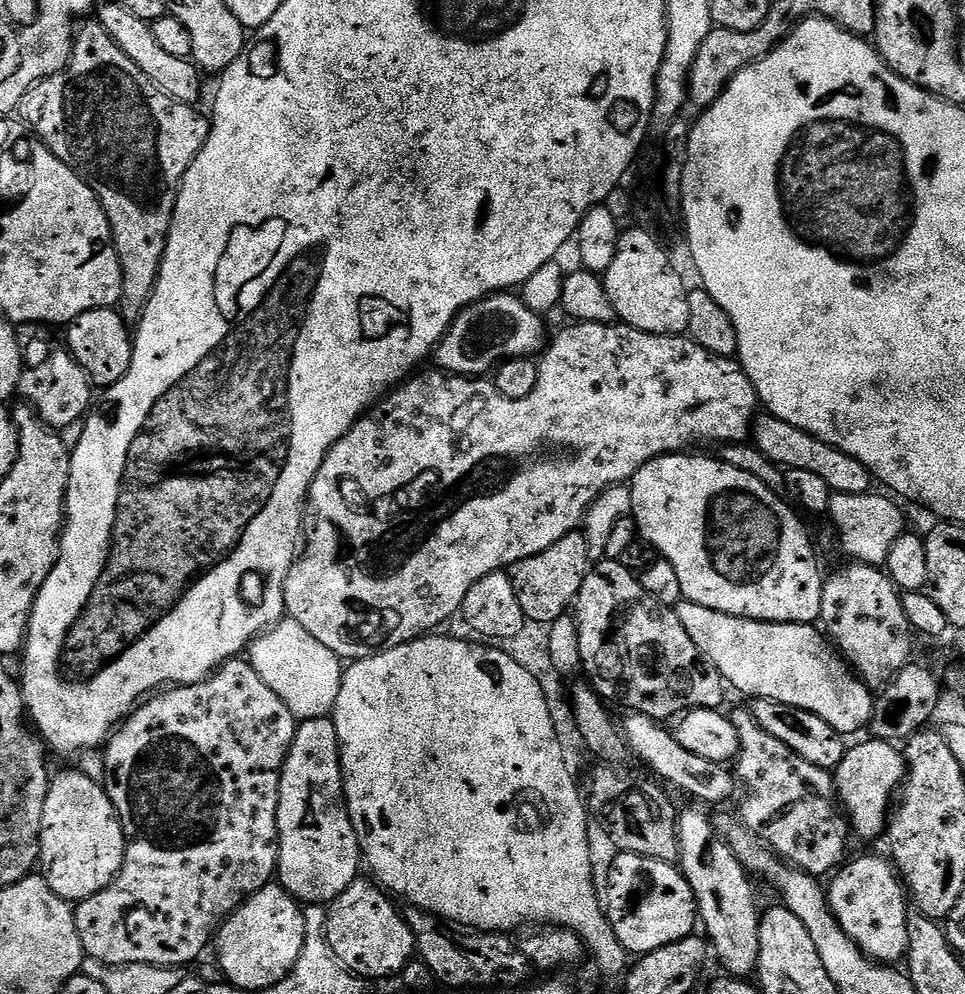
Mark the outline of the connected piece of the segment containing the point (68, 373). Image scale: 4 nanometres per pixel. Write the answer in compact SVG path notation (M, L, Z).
M56 350L42 366L24 368L20 374L18 396L23 403L35 410L37 417L53 430L63 430L70 422L84 420L90 405L93 403L94 385L89 380L86 370L72 357L67 350Z

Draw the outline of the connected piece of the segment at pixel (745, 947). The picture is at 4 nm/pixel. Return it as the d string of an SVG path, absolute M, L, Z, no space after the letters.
M692 806L679 813L676 825L678 826L678 842L680 843L680 859L678 867L683 872L686 882L690 882L690 890L696 899L698 920L710 941L710 948L716 951L720 964L725 968L727 975L732 978L748 978L755 973L758 962L758 930L760 929L761 909L756 909L756 892L752 889L753 881L750 873L738 862L736 855L727 840L720 835L717 825L707 816L705 809Z

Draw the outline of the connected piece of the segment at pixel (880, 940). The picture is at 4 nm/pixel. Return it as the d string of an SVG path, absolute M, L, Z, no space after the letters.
M864 856L852 865L849 863L841 867L831 877L832 885L829 883L826 891L828 906L848 937L862 949L865 956L892 966L908 955L910 900L895 867L885 860L880 856Z

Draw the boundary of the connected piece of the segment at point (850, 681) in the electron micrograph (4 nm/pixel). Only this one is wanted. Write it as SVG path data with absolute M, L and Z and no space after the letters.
M685 599L675 609L678 622L682 622L704 659L720 671L725 685L732 687L733 684L747 698L782 702L818 714L822 722L830 722L845 738L871 725L873 689L856 675L819 627L747 620L718 610L706 610L706 606Z

